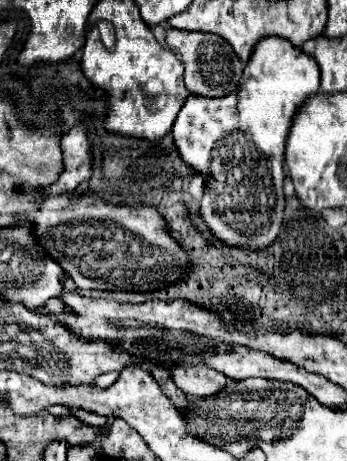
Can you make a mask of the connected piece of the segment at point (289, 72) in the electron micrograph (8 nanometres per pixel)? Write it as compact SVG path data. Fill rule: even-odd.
M280 36L262 38L246 62L242 72L240 88L234 94L220 98L190 94L182 106L174 128L174 144L180 150L182 160L194 170L206 176L206 190L202 196L200 214L210 226L216 238L230 246L244 246L250 250L266 248L272 244L272 238L278 236L284 222L284 144L292 116L300 104L320 90L320 68L312 56L304 54L302 48L296 48L292 42Z

